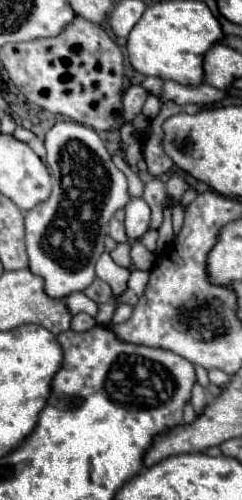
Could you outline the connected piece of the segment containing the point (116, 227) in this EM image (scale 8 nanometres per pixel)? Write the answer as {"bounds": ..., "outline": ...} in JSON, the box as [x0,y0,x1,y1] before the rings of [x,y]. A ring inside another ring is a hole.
{"bounds":[109,211,127,243],"outline":[[[117,211],[115,217],[111,219],[109,223],[109,237],[115,241],[115,243],[127,243],[127,235],[125,235],[125,225],[123,225],[123,219],[125,219],[125,211]]]}

